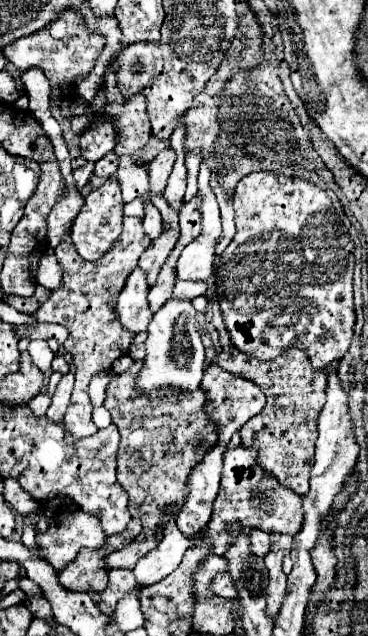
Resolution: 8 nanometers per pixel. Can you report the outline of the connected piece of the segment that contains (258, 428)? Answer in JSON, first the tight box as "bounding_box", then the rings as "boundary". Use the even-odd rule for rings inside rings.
{"bounding_box":[222,347,326,495],"boundary":[[[296,347],[286,349],[280,357],[272,361],[256,361],[256,357],[238,353],[236,357],[226,359],[222,367],[226,371],[232,371],[234,375],[248,377],[268,397],[266,407],[240,429],[242,445],[258,449],[258,463],[282,485],[298,495],[308,493],[314,443],[318,437],[316,421],[326,401],[326,373],[322,369],[312,369],[312,363],[308,361],[304,349]]]}

